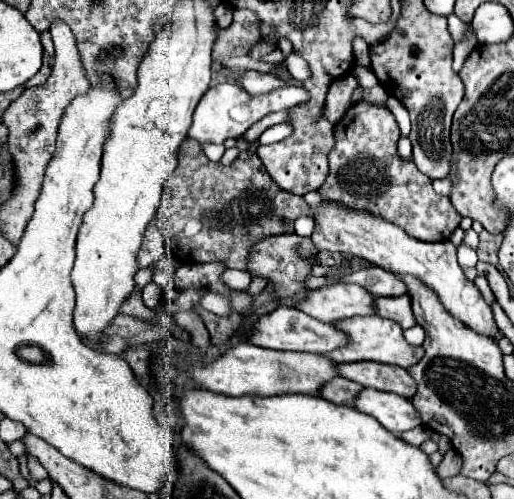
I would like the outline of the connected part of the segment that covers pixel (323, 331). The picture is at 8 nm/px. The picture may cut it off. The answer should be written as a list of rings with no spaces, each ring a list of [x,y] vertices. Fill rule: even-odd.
[[[279,307],[269,315],[263,315],[255,327],[255,331],[251,333],[249,341],[253,345],[261,345],[265,349],[279,349],[279,351],[307,351],[307,353],[329,353],[333,349],[345,347],[349,343],[349,337],[345,333],[341,333],[341,329],[337,329],[335,325],[329,323],[321,323],[309,315],[305,315],[303,311],[295,309],[295,307]]]

